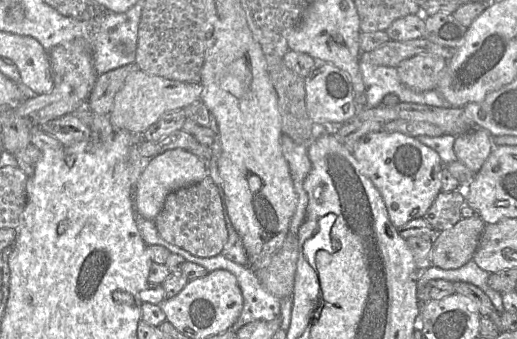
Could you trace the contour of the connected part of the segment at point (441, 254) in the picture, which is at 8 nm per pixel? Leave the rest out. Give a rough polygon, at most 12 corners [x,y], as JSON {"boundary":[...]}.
{"boundary":[[462,218],[433,241],[432,265],[442,269],[473,258],[485,225]]}

